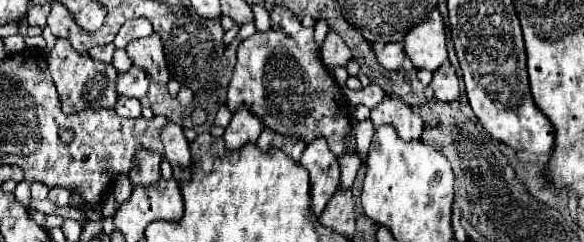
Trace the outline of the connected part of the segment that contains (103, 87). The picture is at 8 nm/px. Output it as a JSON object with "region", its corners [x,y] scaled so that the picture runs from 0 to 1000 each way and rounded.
{"region":[[[101,157],[91,190],[91,207],[80,231],[80,264],[91,314],[91,339],[101,380],[101,413],[111,471],[128,471],[135,455],[146,455],[149,438],[159,446],[193,446],[200,421],[200,372],[197,372],[197,322],[200,281],[193,264],[180,264],[170,248],[159,248],[152,223],[132,215],[115,157]]]}

